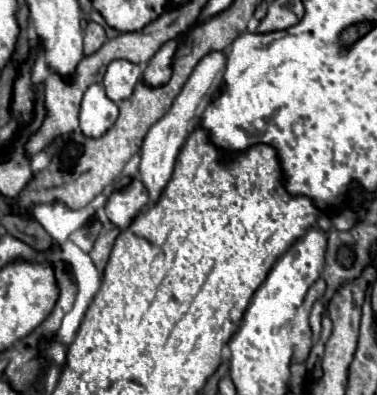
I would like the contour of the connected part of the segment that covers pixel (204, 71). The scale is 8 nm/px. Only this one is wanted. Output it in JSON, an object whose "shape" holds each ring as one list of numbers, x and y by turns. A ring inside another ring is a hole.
{"shape":[[214,52,214,54,208,54,206,58,202,58,198,62,198,66,194,68,192,76,188,78,188,82,184,84,182,92,178,94,178,98,174,100,172,108,148,130,146,138,144,138,144,144,142,144,142,150,140,150,140,166,138,166,138,178,144,182,148,194,150,194,150,200,158,200,160,192,164,190,164,186,168,184,170,176,172,176,172,170,174,170,174,162,176,162,176,156,178,152,182,150,190,130,196,126,198,122,198,116,202,114,202,110,206,108,208,104,208,96,210,92,214,90,214,86,218,86,218,82,222,80,222,66,226,66,226,60,224,60,224,54,222,52]]}

